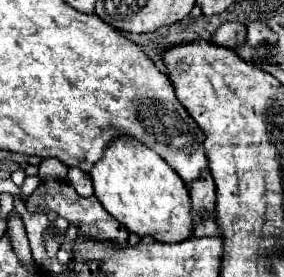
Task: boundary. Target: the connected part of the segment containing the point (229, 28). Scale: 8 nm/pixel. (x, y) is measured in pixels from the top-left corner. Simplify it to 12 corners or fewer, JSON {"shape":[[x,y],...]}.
{"shape":[[224,22],[212,42],[240,48],[246,40],[242,22]]}

